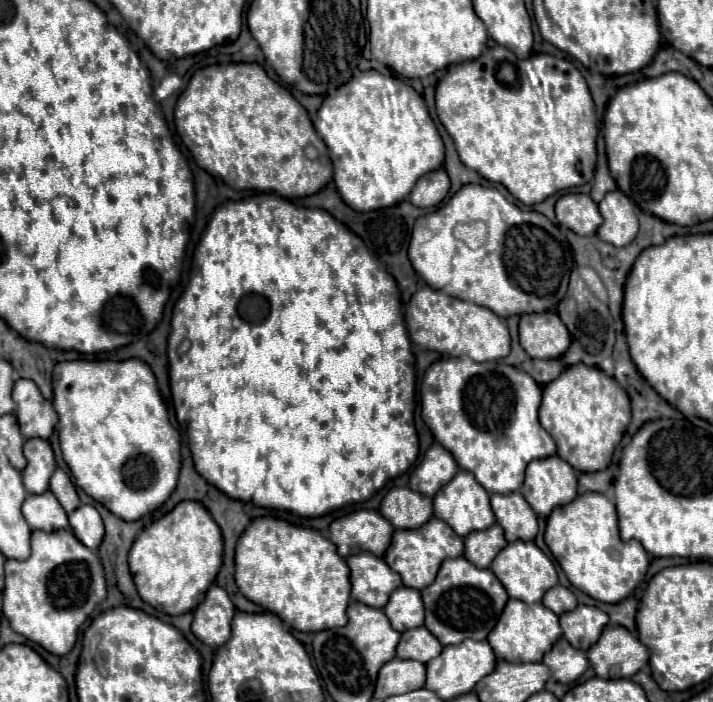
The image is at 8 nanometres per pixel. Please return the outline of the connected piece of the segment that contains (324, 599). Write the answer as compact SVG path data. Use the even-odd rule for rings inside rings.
M274 517L254 519L236 545L236 585L246 599L278 615L296 631L324 631L348 623L346 609L352 587L348 565L336 553L336 545L316 529L296 527Z

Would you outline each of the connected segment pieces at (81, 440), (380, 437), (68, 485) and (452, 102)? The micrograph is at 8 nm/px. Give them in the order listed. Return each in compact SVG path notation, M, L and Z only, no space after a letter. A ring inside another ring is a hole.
M140 359L62 361L54 367L52 385L60 445L76 485L108 511L120 515L120 519L136 521L160 509L176 489L180 473L180 435L168 419L152 369Z
M260 193L252 199L246 201L230 201L226 205L222 205L220 209L216 209L216 213L212 215L198 247L194 253L194 261L198 271L192 275L192 283L188 281L186 291L182 293L182 297L178 299L176 307L174 307L174 315L172 315L172 331L168 337L168 361L172 361L172 377L170 377L170 389L172 389L172 401L174 401L174 411L178 417L178 423L186 427L188 433L188 443L190 443L190 451L194 457L194 467L196 471L214 487L218 487L222 493L226 493L230 499L242 501L242 503L254 503L258 507L268 507L268 509L278 509L278 511L290 511L294 515L300 517L322 517L334 509L340 509L348 503L364 503L368 501L376 491L380 491L390 479L394 479L396 475L402 475L404 471L408 471L416 457L418 457L418 435L416 435L416 427L414 427L414 391L416 391L416 373L414 373L414 357L412 357L412 349L410 349L410 339L406 335L406 327L404 327L404 317L402 317L402 305L400 305L400 291L398 285L394 281L394 297L392 297L392 277L390 273L386 275L386 269L368 253L364 241L354 235L348 227L344 227L340 221L336 221L328 211L322 209L308 209L308 207L296 207L294 203L290 203L288 199L282 199L280 195L272 195L272 193ZM188 341L188 351L180 353L180 345Z
M56 469L54 475L50 477L50 491L60 499L60 505L68 513L72 513L72 511L76 511L76 507L80 507L80 499L78 499L78 493L76 493L76 487L74 487L70 477L62 469Z
M496 45L476 61L448 67L436 87L436 111L456 145L460 161L484 179L502 183L524 205L542 203L562 189L580 187L594 175L598 139L594 101L586 79L568 59L554 55L518 59L506 47Z

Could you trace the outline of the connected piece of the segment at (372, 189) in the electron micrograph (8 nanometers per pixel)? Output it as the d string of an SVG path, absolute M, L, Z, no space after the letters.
M364 71L344 83L344 87L338 87L336 93L328 95L316 115L314 127L328 145L336 189L354 211L374 211L404 201L420 175L436 171L444 163L444 143L424 99L398 77L386 77L378 71Z

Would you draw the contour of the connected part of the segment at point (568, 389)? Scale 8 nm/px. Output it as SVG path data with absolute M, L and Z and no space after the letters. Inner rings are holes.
M578 363L576 367L566 367L558 379L544 385L544 397L540 405L540 425L550 433L558 447L558 457L574 465L578 471L602 471L610 465L616 445L622 441L622 435L630 423L630 399L626 391L618 385L616 379L608 377L596 367Z

